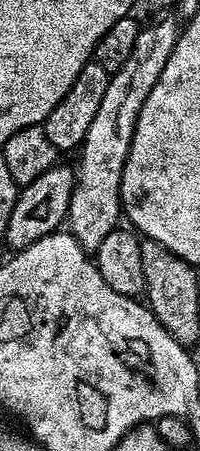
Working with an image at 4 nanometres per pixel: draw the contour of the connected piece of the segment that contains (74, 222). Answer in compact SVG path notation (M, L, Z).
M162 18L151 26L143 25L139 29L132 53L128 60L124 60L124 65L111 74L108 89L104 92L104 101L100 103L100 108L88 127L88 136L84 136L77 151L72 200L68 204L65 225L71 236L87 252L98 250L104 236L119 229L120 219L123 217L120 180L124 172L124 160L128 158L128 148L136 130L136 120L140 116L140 108L144 108L144 100L148 100L148 92L156 88L160 72L164 72L168 56L172 56L179 33L179 23L174 23L170 18Z

